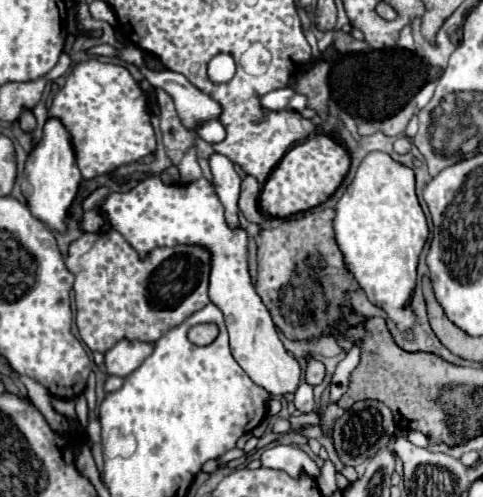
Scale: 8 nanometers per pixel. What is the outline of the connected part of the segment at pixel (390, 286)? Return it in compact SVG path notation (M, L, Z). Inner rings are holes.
M371 152L363 158L353 182L335 206L333 230L343 254L345 268L353 274L367 300L387 312L403 338L413 338L415 314L405 310L415 290L415 268L429 236L425 214L415 196L415 174L385 152Z

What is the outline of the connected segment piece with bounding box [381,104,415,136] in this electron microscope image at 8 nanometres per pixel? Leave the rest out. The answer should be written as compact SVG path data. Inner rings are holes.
M407 104L399 114L395 114L393 118L389 118L381 124L381 132L387 136L401 136L413 114L415 114L415 106Z

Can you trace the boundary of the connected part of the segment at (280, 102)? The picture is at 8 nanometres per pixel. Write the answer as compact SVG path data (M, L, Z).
M279 88L279 90L273 90L269 94L265 94L261 98L261 106L265 110L283 110L285 104L289 102L289 98L293 96L295 92L291 88Z

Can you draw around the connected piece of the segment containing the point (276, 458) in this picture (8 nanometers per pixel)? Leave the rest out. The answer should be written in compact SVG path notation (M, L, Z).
M271 446L261 452L261 466L265 468L275 468L275 470L285 470L289 476L299 476L299 472L307 472L313 478L319 478L319 468L317 464L301 450L295 446Z

